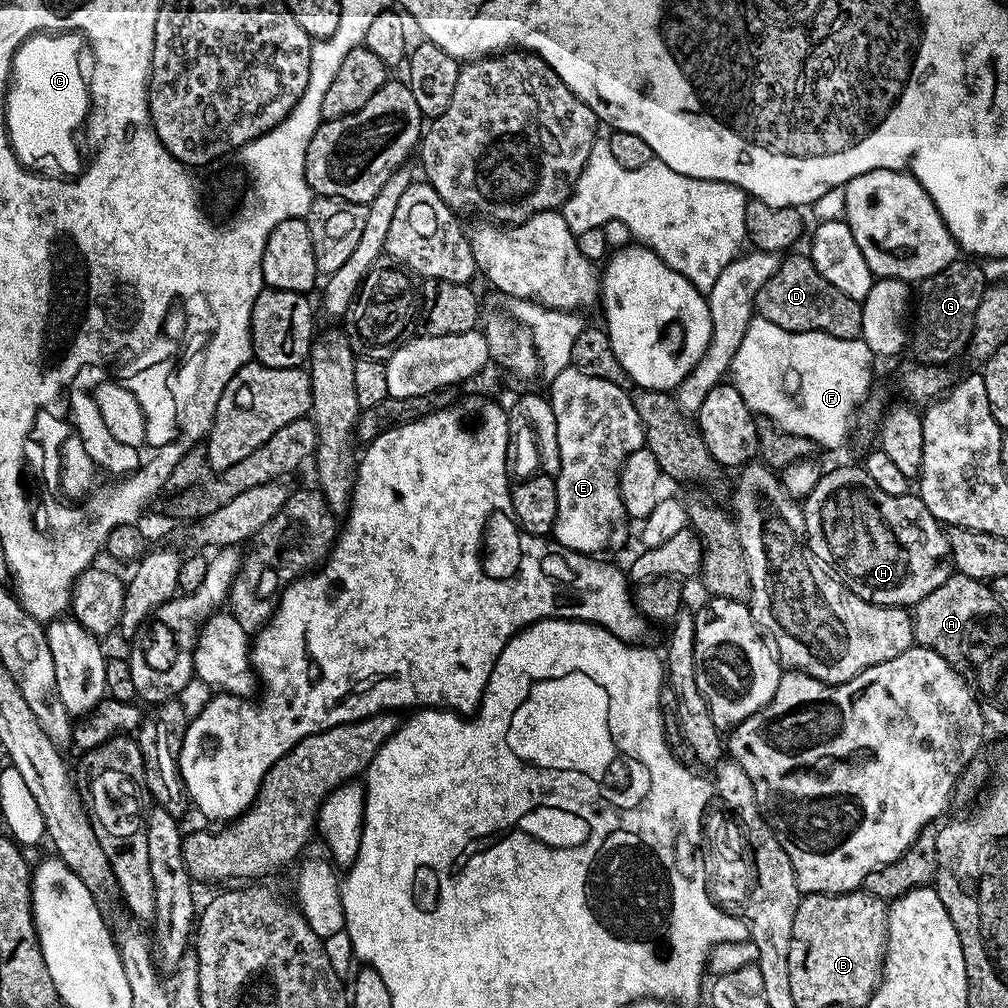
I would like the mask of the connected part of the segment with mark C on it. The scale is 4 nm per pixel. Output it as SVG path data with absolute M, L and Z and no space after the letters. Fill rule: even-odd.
M71 30L29 36L20 43L12 61L16 73L10 77L10 91L6 96L6 123L9 143L12 148L20 148L17 161L24 166L36 166L32 165L36 163L47 166L51 156L77 155L78 148L84 148L84 132L91 123L88 72L92 69L94 56L87 39ZM78 130L82 130L82 134L78 134ZM70 134L78 136L78 142L70 142L66 147L60 140L70 138Z

